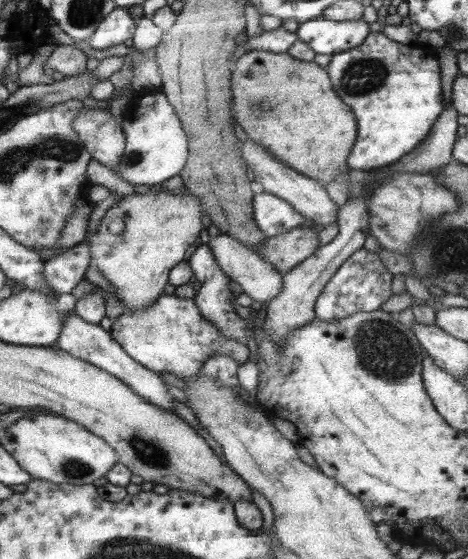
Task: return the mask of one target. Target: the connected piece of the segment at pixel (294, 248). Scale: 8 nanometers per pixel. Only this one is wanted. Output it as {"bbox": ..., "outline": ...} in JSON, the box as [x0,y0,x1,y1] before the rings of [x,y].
{"bbox":[256,226,320,272],"outline":[[[302,226],[269,237],[256,252],[278,271],[286,272],[307,260],[320,246],[318,233]]]}

